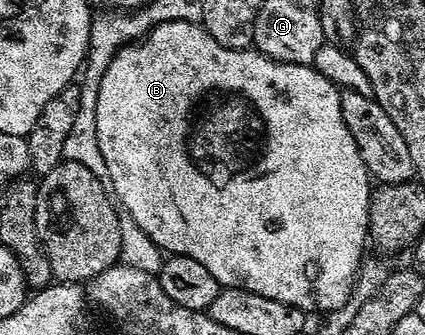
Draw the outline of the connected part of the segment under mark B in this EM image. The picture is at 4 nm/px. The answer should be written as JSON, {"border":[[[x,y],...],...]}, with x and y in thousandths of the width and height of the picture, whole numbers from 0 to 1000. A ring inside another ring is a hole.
{"border":[[[386,63],[376,75],[367,75],[332,116],[278,143],[275,158],[268,161],[264,182],[254,194],[254,206],[245,206],[245,230],[231,257],[231,287],[226,290],[226,421],[235,421],[235,457],[245,466],[245,493],[254,493],[256,567],[264,573],[266,591],[282,609],[285,627],[311,660],[320,660],[320,672],[329,672],[329,684],[339,684],[339,696],[348,696],[348,707],[369,737],[379,737],[384,752],[400,761],[431,761],[433,767],[452,767],[452,779],[471,779],[471,791],[480,791],[480,803],[489,803],[489,815],[499,815],[499,827],[508,827],[508,839],[522,857],[572,857],[593,875],[612,875],[612,887],[640,887],[640,899],[659,899],[666,910],[704,916],[722,934],[736,934],[736,928],[748,928],[746,934],[788,928],[807,916],[824,893],[824,878],[833,860],[833,833],[842,824],[842,797],[852,788],[852,776],[864,758],[861,737],[866,740],[866,704],[871,696],[871,588],[875,579],[875,525],[861,507],[856,481],[847,469],[842,424],[828,409],[819,373],[809,373],[809,349],[800,325],[802,299],[805,272],[800,263],[772,230],[758,227],[736,194],[661,188],[647,176],[633,176],[628,164],[616,164],[602,146],[546,146],[544,140],[529,140],[518,134],[518,122],[508,122],[508,110],[499,110],[485,96],[473,66]]]}

